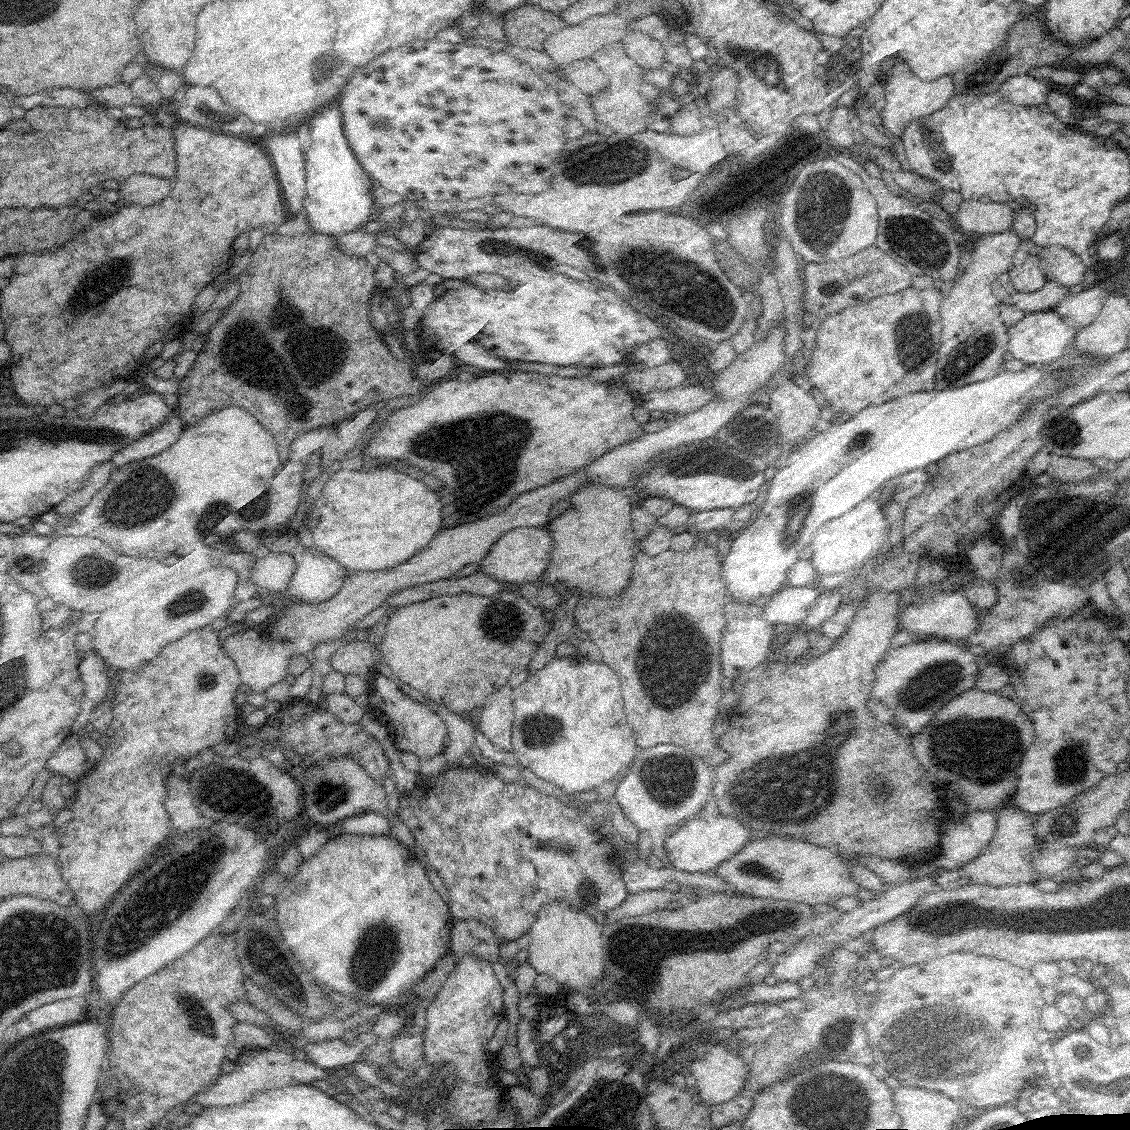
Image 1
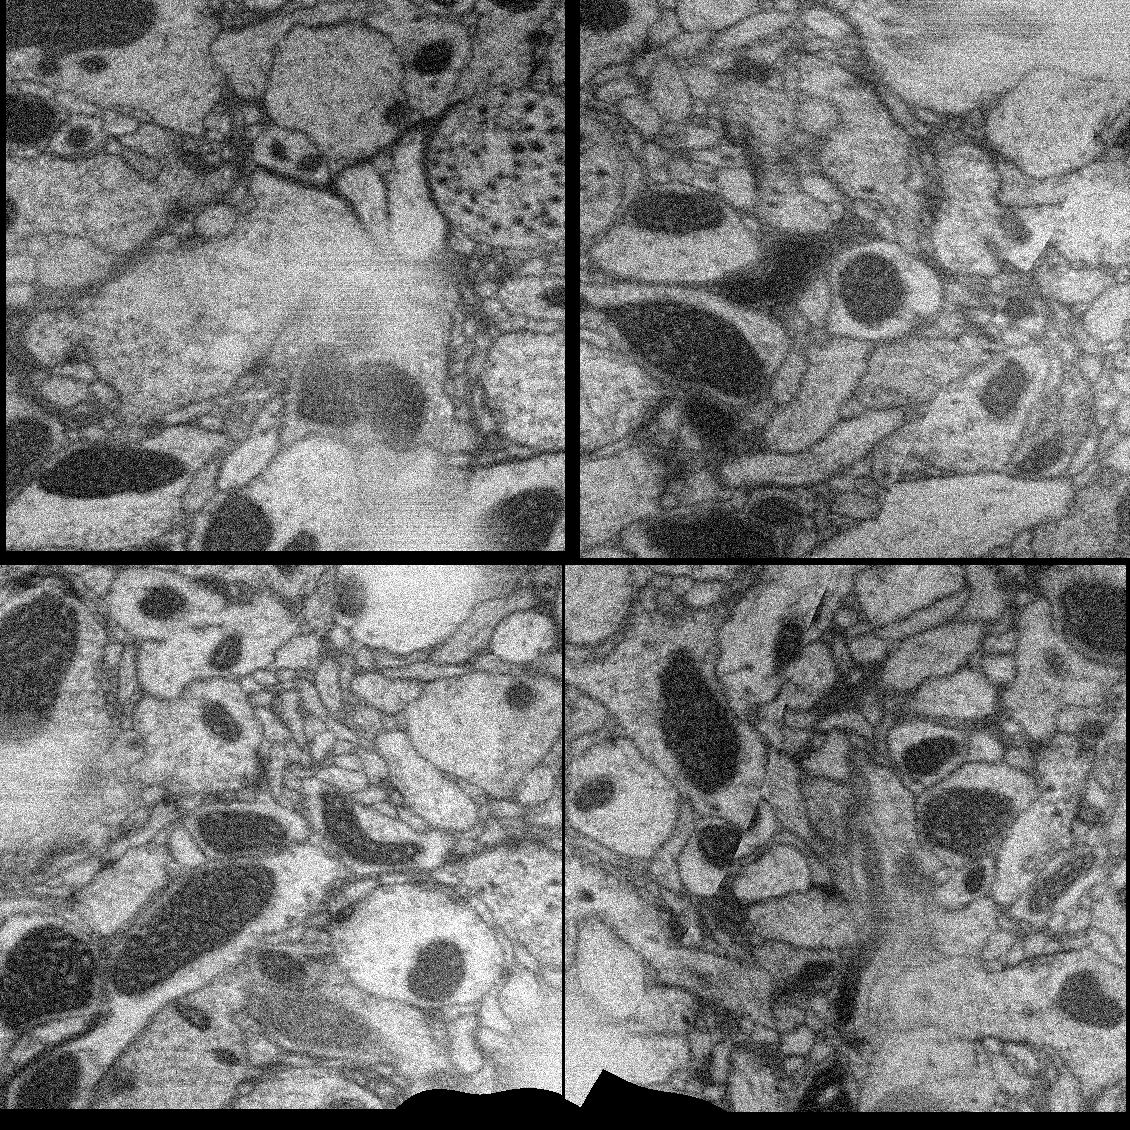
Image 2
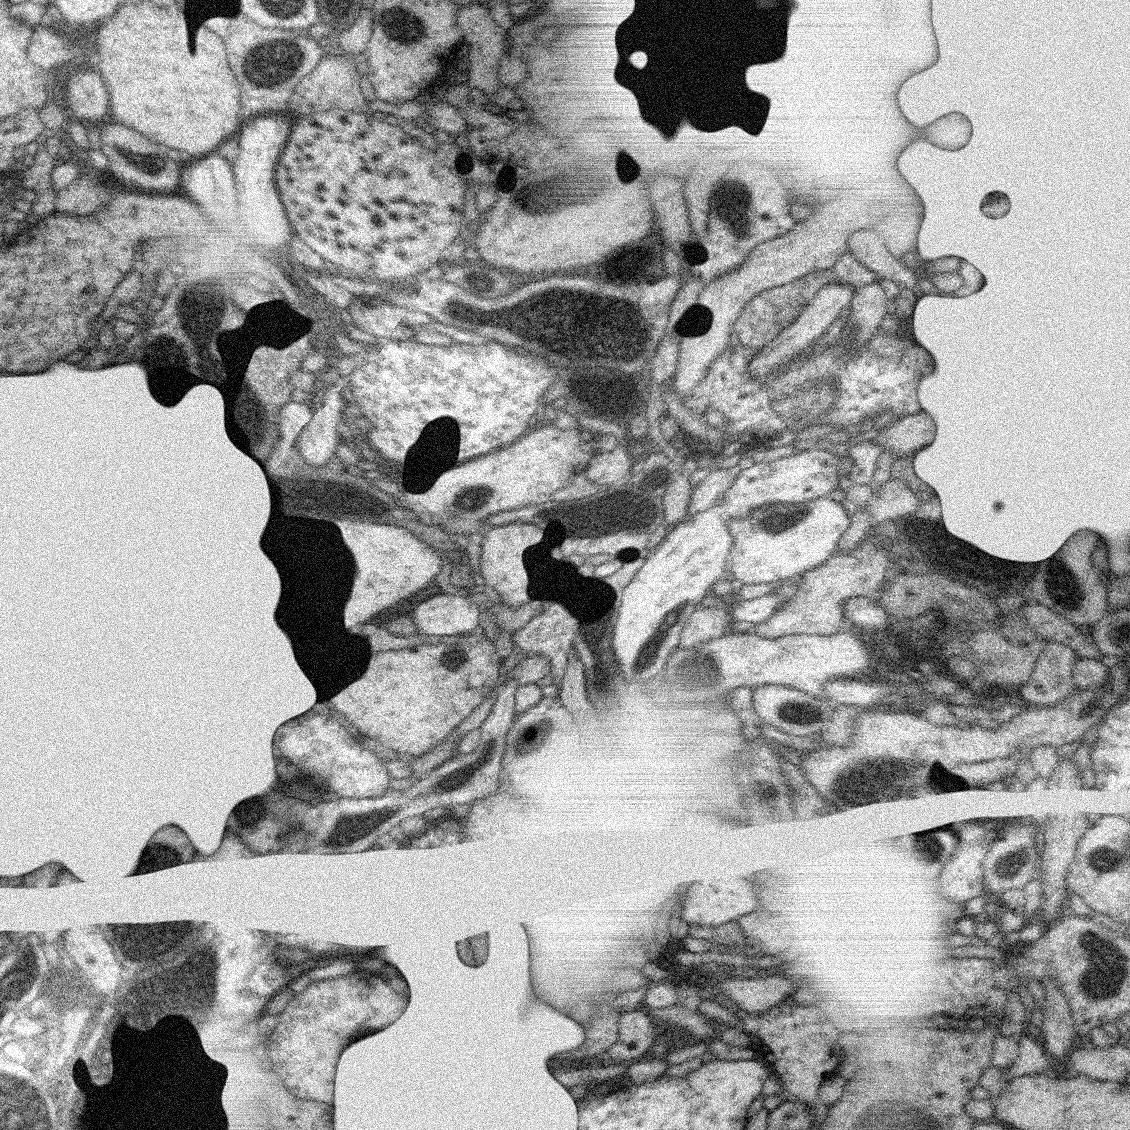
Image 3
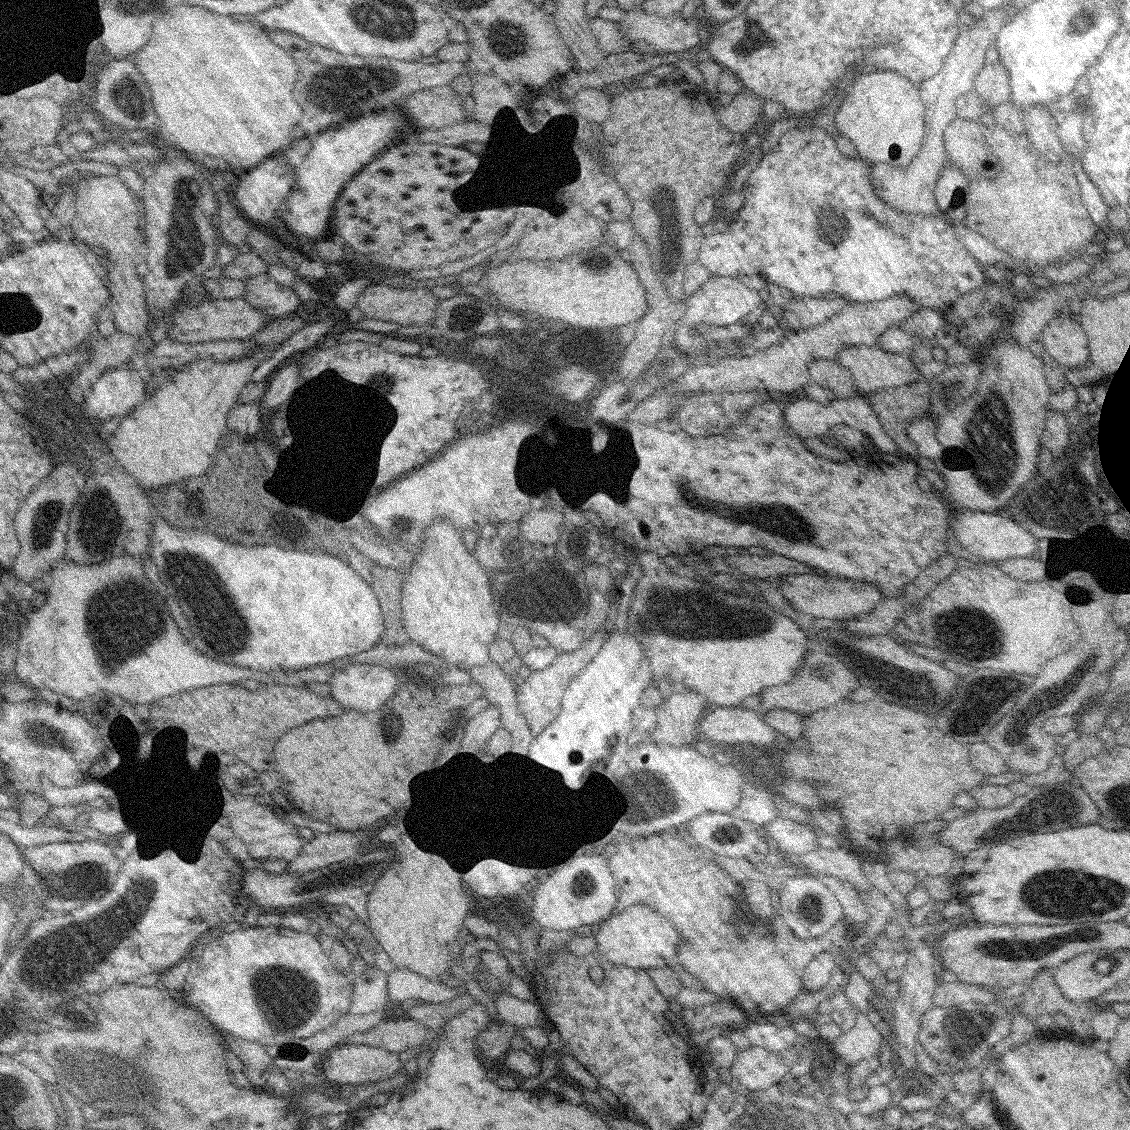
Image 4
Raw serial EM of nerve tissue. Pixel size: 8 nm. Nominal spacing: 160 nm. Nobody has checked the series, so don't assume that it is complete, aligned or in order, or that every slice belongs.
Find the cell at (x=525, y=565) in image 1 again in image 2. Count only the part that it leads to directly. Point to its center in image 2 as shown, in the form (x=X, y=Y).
(x=520, y=637)

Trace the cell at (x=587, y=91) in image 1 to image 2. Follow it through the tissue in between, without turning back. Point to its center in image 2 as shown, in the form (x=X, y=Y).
(x=634, y=109)

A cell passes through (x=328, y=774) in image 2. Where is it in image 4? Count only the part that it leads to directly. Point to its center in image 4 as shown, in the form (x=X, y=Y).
(x=111, y=822)

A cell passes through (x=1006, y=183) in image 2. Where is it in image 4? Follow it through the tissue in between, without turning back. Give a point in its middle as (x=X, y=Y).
(x=915, y=187)

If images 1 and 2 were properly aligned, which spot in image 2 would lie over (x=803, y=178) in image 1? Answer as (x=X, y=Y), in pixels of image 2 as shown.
(x=853, y=270)

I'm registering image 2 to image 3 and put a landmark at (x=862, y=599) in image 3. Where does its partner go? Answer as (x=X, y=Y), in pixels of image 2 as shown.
(x=991, y=633)

